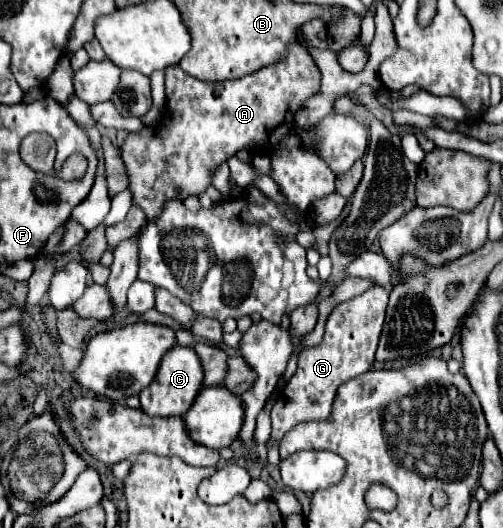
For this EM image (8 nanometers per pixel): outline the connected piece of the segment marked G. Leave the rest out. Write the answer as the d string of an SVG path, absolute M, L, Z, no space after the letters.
M373 286L373 288L365 290L363 294L359 294L359 296L351 298L351 300L345 300L345 302L341 302L341 304L337 304L337 306L333 308L333 312L331 312L331 314L329 314L329 318L327 318L327 324L325 324L325 336L323 336L321 344L317 344L317 346L309 346L309 348L303 348L303 350L299 352L299 360L297 360L297 372L295 372L295 376L293 376L293 378L291 378L291 380L285 384L285 388L283 388L281 396L277 398L277 402L275 402L272 407L270 413L272 424L272 433L270 437L271 442L280 442L283 436L285 436L285 434L299 422L327 420L329 416L331 416L331 404L333 404L333 398L335 398L335 390L337 390L337 388L339 388L343 382L347 382L347 380L351 380L351 378L355 378L355 376L359 376L359 374L363 374L363 372L369 372L369 370L371 370L371 366L373 366L373 362L375 362L375 348L377 348L377 340L379 340L381 326L383 326L383 320L385 320L385 308L387 308L387 290L385 290L385 288L379 288L379 286Z

